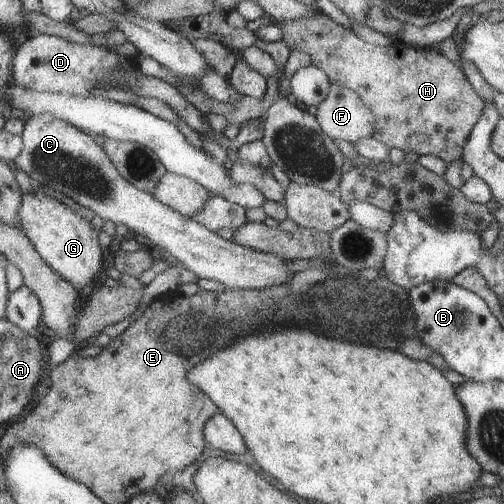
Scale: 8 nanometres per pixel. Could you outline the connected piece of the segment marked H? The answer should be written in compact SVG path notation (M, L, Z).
M314 11L307 18L277 22L269 18L271 24L276 24L283 32L283 42L289 50L299 50L310 57L311 65L320 68L326 75L330 84L341 84L359 96L359 100L373 112L373 132L371 138L381 142L388 148L397 148L404 154L413 152L418 157L432 155L441 158L445 164L455 162L462 155L466 138L471 132L471 127L477 122L485 98L477 93L466 79L459 66L455 66L445 56L434 49L422 49L401 46L383 46L367 43L357 37L350 28L344 28L335 23L329 16Z

